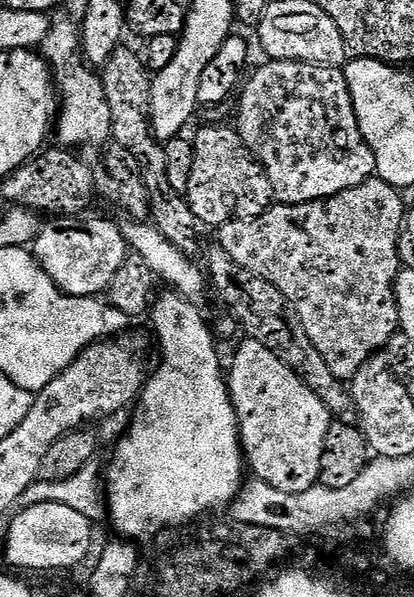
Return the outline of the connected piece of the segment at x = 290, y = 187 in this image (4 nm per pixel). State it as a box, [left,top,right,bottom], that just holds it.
[234,60,376,204]

